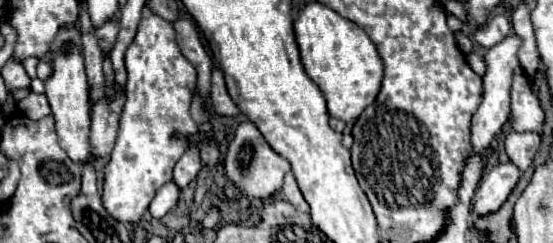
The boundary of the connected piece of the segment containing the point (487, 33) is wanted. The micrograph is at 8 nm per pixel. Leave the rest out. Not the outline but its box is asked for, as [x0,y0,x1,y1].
[474,16,512,48]

